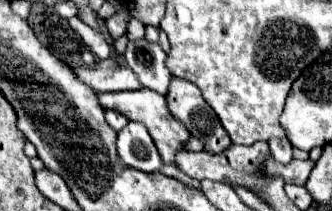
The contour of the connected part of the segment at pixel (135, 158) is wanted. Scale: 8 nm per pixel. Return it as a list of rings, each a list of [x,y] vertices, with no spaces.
[[[128,122],[118,132],[118,154],[126,166],[142,172],[158,172],[164,164],[146,126],[140,122]]]

